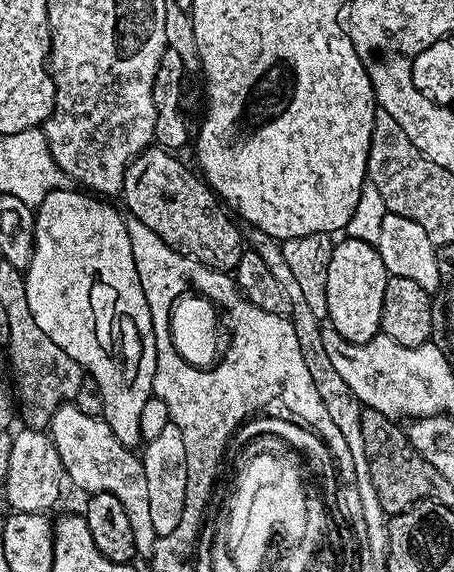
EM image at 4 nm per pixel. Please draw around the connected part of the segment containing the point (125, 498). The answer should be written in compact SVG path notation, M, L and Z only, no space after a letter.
M74 403L62 405L55 412L49 432L57 447L57 455L61 455L66 480L70 484L72 481L77 488L84 489L84 494L87 495L117 495L121 507L125 507L125 516L128 517L129 527L133 531L136 554L150 555L155 550L157 538L149 512L149 487L145 484L145 467L142 460L117 440L117 435L109 431L102 417L85 415L77 411Z

